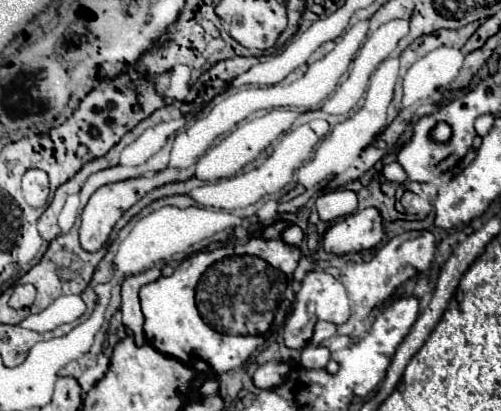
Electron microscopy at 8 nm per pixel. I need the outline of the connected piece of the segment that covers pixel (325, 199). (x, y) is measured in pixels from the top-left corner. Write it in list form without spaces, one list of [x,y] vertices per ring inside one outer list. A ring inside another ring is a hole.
[[[339,189],[328,191],[316,200],[316,210],[323,221],[345,217],[357,210],[358,200],[355,191]]]

